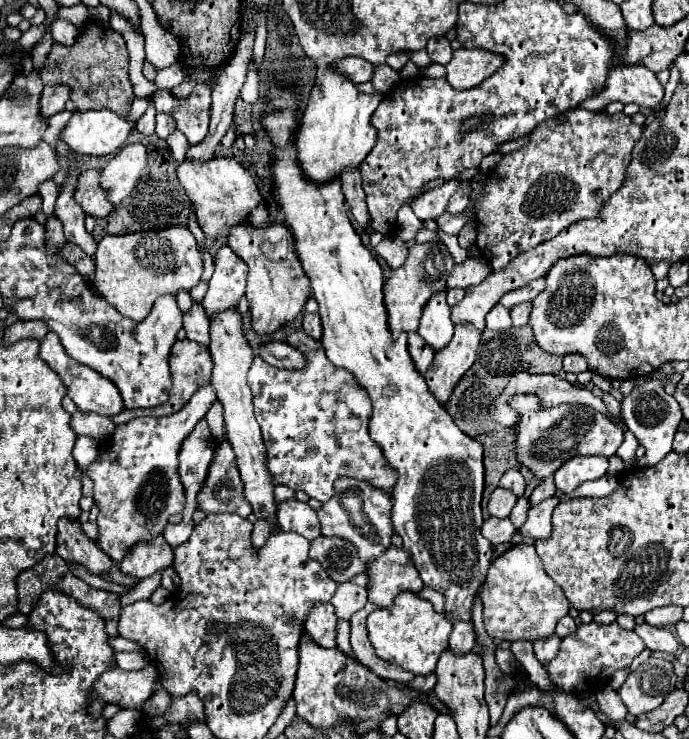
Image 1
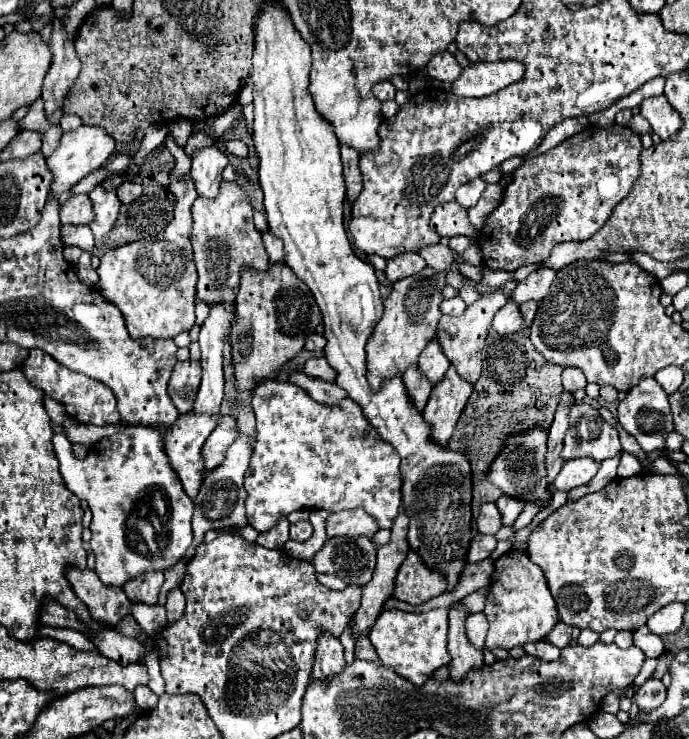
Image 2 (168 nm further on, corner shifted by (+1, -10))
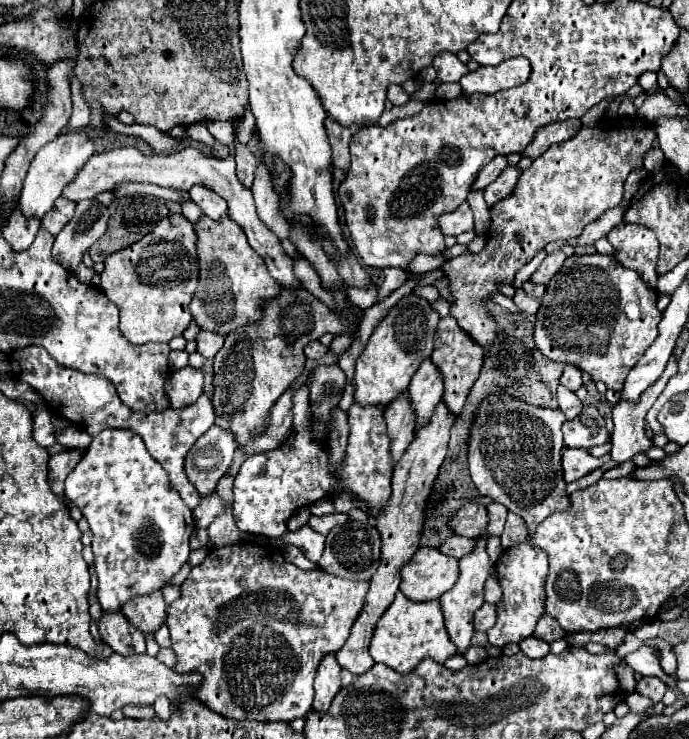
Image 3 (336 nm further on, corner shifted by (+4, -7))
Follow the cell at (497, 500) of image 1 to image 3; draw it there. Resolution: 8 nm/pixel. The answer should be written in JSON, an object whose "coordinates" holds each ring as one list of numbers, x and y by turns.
{"coordinates":[[468,501,462,505,462,509,458,509,454,521,452,521,452,529,458,533,458,535,464,535,464,537,486,537,488,535,488,511,482,503,474,503,474,501]]}

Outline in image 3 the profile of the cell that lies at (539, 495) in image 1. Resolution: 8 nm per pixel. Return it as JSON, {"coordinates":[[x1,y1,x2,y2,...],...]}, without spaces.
{"coordinates":[[562,385,558,387,558,405,560,405,558,409,566,415,566,419,574,419,582,409,582,401,576,397,576,393,564,389]]}

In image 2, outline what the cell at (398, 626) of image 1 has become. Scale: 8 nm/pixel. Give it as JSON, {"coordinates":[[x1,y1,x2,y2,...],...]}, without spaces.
{"coordinates":[[435,608,421,614,385,610,379,614,379,620,371,628,369,638,379,660,413,684,423,684,423,680,431,678,437,668,451,662,447,652,447,608]]}

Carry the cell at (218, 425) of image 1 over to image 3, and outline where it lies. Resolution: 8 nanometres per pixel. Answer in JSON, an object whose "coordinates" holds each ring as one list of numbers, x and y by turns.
{"coordinates":[[212,425,188,451,184,463,186,475,200,495,214,491,218,479,228,471,236,447,238,441,228,429]]}

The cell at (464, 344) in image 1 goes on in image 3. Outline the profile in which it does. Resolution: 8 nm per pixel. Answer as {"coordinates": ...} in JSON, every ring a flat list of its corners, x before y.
{"coordinates":[[442,399,440,405,436,405,436,413,432,413,428,425,422,425,416,431,414,441,408,445,402,459,394,467,392,497,386,505,384,515,380,515,376,519,376,529,378,529,380,539,382,539,380,567,374,573,374,577,370,579,370,589,366,593,364,607,360,611,360,617,352,625,348,643,344,643,344,647,336,653,336,661,344,669,350,669,354,675,362,675,374,665,374,661,368,653,370,637,372,637,376,621,382,617,382,613,394,601,394,595,396,595,398,585,400,585,400,567,406,561,410,561,410,557,414,555,414,551,420,545,420,535,422,535,422,525,424,525,424,503,426,503,426,499,432,491,432,483,434,483,438,469,440,469,440,465,446,457,446,447,448,447,448,441,450,441,450,429,454,425,454,421,456,421,456,417,452,417,452,411,444,405,444,399]]}

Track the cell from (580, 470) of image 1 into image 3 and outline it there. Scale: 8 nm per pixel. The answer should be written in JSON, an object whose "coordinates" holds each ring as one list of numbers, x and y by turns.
{"coordinates":[[564,447,562,451,562,469,564,469,564,481,572,483,578,481,580,477,588,475,590,471,604,467,610,461,610,457,592,457,586,449,568,449]]}

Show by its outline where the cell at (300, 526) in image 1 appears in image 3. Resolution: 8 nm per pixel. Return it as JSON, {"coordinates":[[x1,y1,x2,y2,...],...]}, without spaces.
{"coordinates":[[304,525,300,527,298,531,288,531,284,537,280,539,269,539,269,545,278,547,281,549,282,545,294,545,298,547,310,561,318,563,320,555,322,555,322,549,324,549,324,535,316,533,310,529,310,525]]}

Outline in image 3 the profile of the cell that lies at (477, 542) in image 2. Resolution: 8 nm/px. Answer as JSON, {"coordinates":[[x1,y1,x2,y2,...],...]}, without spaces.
{"coordinates":[[454,535,454,537,448,537,438,549,454,559,462,559,464,555,472,553,472,547,476,547,476,539,466,539,466,537]]}

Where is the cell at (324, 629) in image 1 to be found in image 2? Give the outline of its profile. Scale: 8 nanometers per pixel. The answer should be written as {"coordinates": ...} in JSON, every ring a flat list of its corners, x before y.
{"coordinates":[[329,632,319,638,317,646,317,658,313,664,313,680,329,682,333,676,337,676,345,668,345,658,343,658,343,644,335,640]]}

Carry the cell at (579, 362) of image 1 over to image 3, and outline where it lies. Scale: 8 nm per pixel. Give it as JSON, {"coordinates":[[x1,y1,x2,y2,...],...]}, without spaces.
{"coordinates":[[566,365,566,367,564,367,564,373,562,373,562,377,560,377,560,383,562,383,564,387,568,387,570,391,580,389,580,387,582,387,582,371,580,371,578,367,574,367,574,365]]}

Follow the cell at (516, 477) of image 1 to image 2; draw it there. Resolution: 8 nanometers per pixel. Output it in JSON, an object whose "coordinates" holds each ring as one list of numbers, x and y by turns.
{"coordinates":[[501,496,495,506,501,510,501,518,503,518,503,526,511,526,515,522,515,518,521,514,523,510,523,502,521,500,511,500,507,496]]}

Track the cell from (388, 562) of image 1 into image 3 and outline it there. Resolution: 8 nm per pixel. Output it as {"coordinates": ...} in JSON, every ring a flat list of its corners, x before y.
{"coordinates":[[420,547,408,563,402,565,400,591,412,601,434,601,454,587,458,579,458,561,434,547]]}

